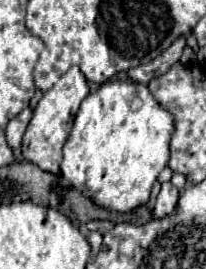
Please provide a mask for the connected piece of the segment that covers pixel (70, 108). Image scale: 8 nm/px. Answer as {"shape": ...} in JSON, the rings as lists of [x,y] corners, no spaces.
{"shape":[[[71,67],[57,83],[55,87],[51,87],[43,99],[39,101],[39,105],[33,111],[33,119],[29,121],[29,127],[25,131],[23,137],[23,157],[31,163],[35,163],[37,167],[41,167],[43,171],[49,173],[59,173],[59,163],[61,163],[61,149],[63,143],[71,131],[73,125],[73,117],[79,111],[81,101],[89,95],[89,85],[85,75],[79,71],[79,67]]]}

